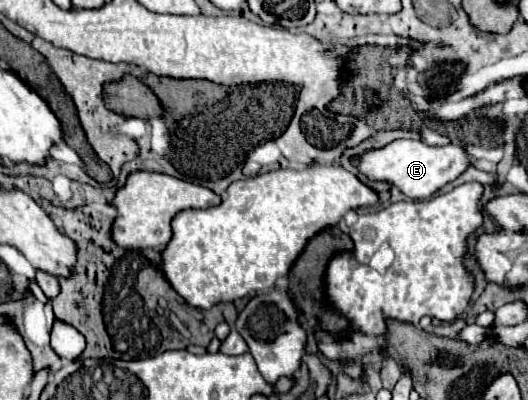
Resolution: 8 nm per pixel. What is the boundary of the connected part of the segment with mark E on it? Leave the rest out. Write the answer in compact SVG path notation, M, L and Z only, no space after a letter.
M396 139L384 147L370 149L362 155L354 155L350 157L350 161L370 181L386 181L398 187L410 199L428 199L440 187L444 187L446 183L454 181L460 173L464 173L472 157L466 153L462 145L456 143L448 143L442 147L428 147L422 141Z

